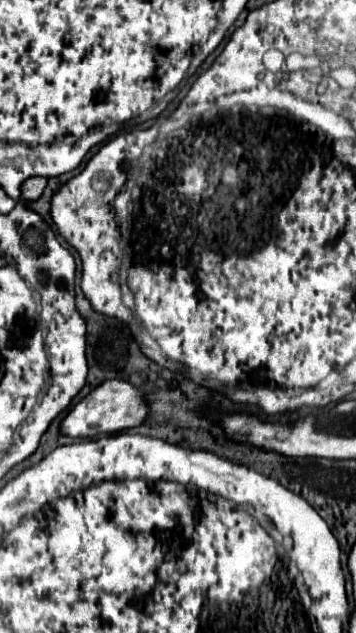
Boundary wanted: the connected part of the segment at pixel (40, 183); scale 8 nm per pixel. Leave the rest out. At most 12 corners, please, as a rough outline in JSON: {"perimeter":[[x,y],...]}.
{"perimeter":[[30,177],[22,185],[22,197],[36,201],[42,197],[48,179]]}

